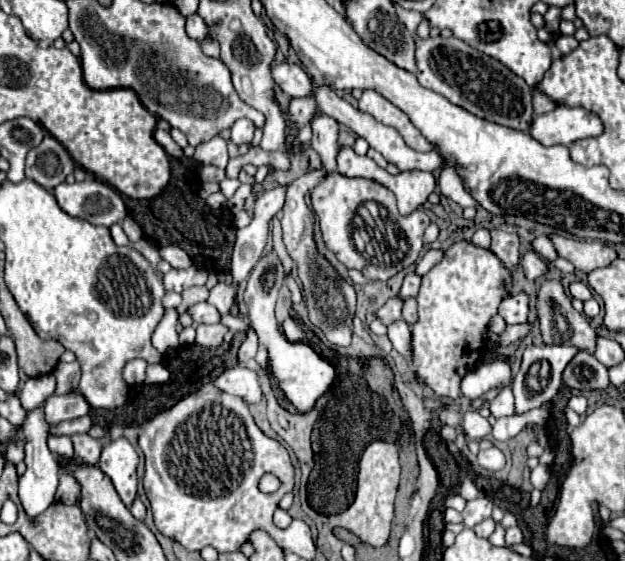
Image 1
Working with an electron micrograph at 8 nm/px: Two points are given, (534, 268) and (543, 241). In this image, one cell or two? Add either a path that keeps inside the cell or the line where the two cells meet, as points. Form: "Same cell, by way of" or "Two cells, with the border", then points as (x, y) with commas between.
Two cells, with the border (530, 248), (534, 250), (535, 253), (537, 253), (537, 255), (545, 259), (545, 261), (547, 262)

